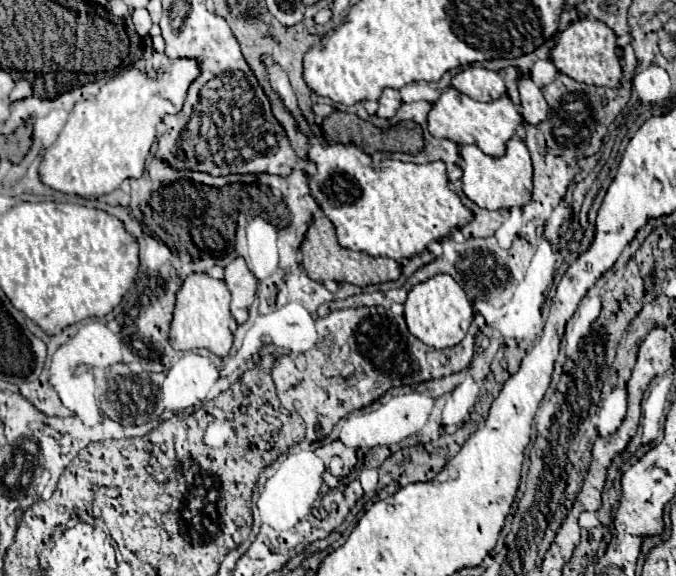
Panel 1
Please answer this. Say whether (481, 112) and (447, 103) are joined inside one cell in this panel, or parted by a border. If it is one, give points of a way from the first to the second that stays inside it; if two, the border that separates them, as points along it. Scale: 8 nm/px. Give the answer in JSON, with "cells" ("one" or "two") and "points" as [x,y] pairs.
{"cells":"one","points":[[477,123]]}

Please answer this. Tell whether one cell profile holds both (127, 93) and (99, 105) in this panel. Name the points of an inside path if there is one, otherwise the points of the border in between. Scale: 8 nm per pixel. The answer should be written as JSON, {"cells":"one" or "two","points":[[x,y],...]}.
{"cells":"one","points":[[115,105]]}

